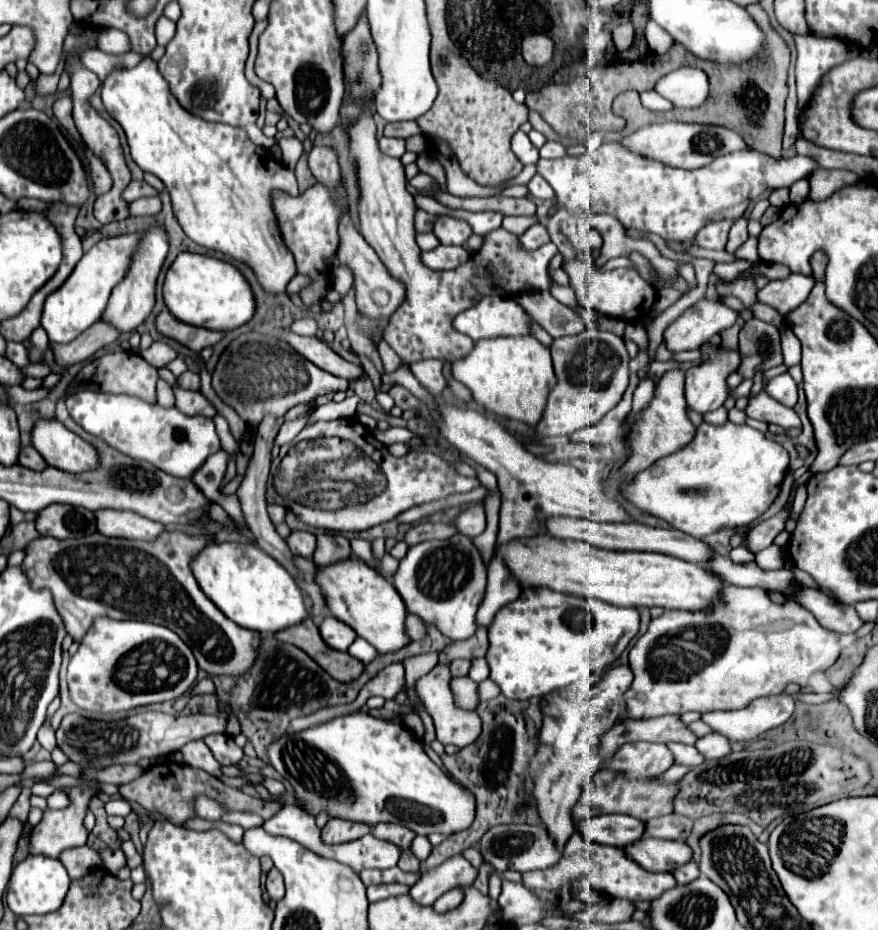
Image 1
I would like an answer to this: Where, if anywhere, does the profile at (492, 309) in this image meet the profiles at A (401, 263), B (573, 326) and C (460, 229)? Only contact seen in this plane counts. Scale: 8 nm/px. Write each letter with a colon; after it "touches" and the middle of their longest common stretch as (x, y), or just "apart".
A: touches (471, 307)
B: touches (524, 309)
C: apart

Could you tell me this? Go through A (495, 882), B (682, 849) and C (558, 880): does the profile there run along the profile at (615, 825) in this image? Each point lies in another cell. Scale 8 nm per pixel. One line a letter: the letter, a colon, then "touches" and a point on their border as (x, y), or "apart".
A: apart
B: touches (632, 842)
C: touches (610, 845)

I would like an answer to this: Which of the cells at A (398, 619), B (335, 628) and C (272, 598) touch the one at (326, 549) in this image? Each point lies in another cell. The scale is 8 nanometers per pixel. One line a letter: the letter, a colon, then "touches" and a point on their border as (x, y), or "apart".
A: touches (336, 562)
B: apart
C: apart

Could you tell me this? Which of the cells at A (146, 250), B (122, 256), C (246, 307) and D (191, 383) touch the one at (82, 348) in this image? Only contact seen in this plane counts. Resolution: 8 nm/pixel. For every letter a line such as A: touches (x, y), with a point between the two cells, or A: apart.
A: touches (112, 326)
B: touches (75, 337)
C: apart
D: apart

